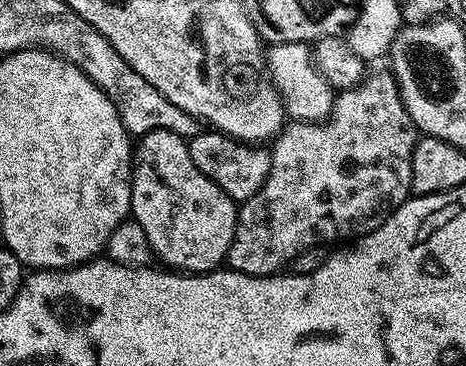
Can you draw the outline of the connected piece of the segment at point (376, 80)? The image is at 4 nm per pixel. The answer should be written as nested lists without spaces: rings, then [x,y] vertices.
[[[387,70],[375,72],[372,76],[371,73],[364,75],[363,81],[357,86],[342,89],[336,95],[331,115],[327,117],[325,122],[318,124],[304,124],[302,122],[288,123],[273,141],[273,147],[270,149],[271,169],[261,186],[261,190],[257,190],[255,196],[242,201],[241,207],[238,209],[235,222],[235,237],[231,243],[231,247],[227,251],[226,267],[232,272],[244,272],[250,276],[273,276],[282,273],[286,269],[283,267],[286,264],[288,267],[305,250],[320,246],[331,246],[334,240],[351,242],[360,236],[368,236],[373,230],[380,228],[388,216],[396,208],[401,207],[412,195],[411,159],[413,158],[416,139],[417,129],[415,123],[409,118],[409,110],[405,110],[405,102],[399,93],[399,83],[396,82],[395,77]]]

